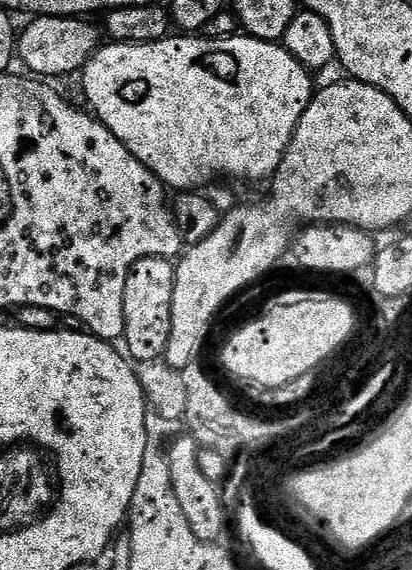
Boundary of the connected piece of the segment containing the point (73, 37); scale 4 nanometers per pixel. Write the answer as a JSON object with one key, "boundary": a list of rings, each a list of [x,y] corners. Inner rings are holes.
{"boundary":[[[34,16],[26,29],[21,29],[16,40],[16,56],[27,68],[27,73],[38,78],[70,76],[81,73],[86,63],[98,53],[104,36],[93,24],[93,19],[81,16]],[[102,40],[102,41],[101,41]],[[30,71],[30,72],[29,72]]]}

